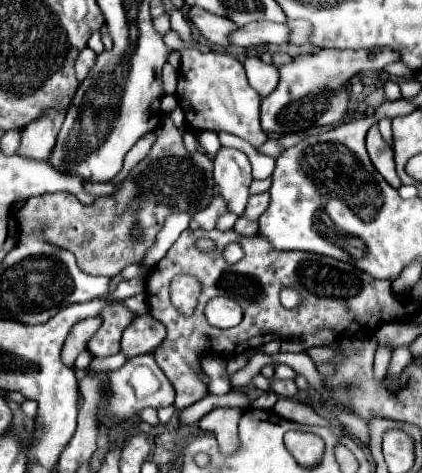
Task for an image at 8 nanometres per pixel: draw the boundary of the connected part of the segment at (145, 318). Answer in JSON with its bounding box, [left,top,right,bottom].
[121,314,165,360]

